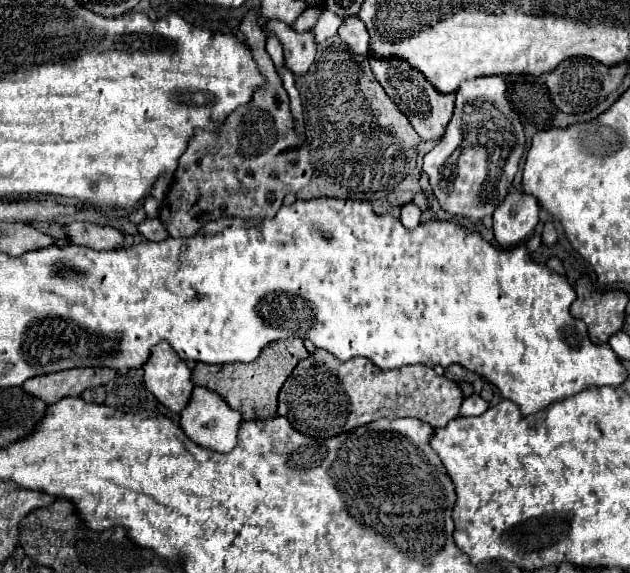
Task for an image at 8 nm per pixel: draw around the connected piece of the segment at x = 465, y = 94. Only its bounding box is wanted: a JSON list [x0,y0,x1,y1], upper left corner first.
[424,75,524,223]

